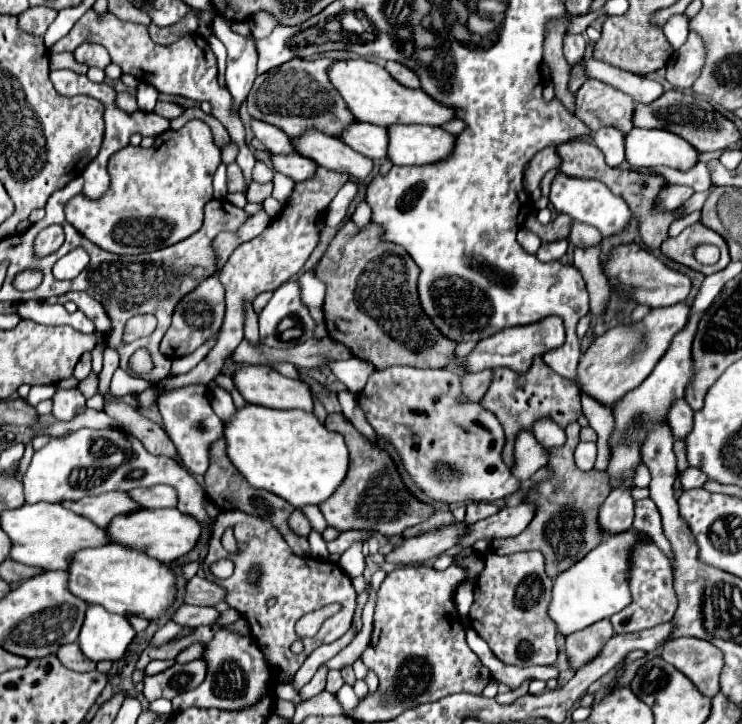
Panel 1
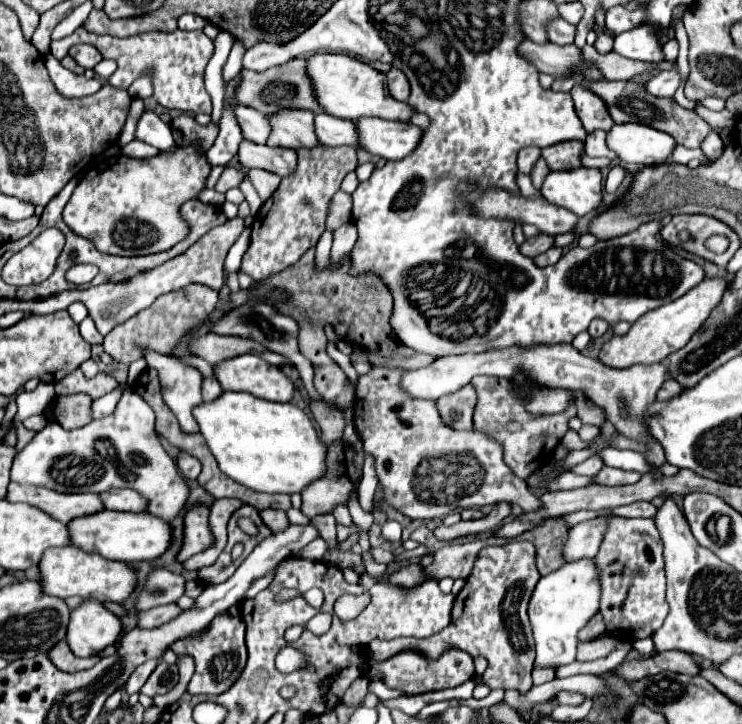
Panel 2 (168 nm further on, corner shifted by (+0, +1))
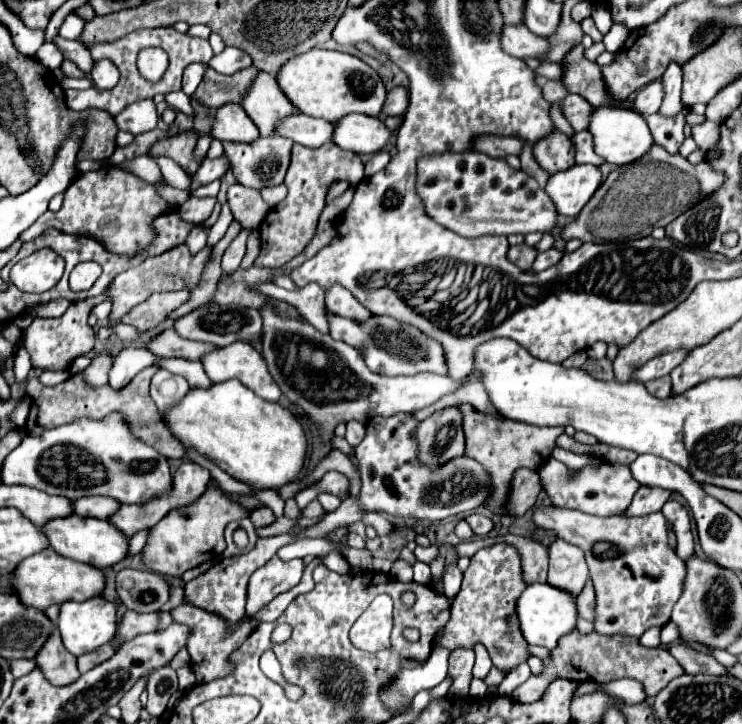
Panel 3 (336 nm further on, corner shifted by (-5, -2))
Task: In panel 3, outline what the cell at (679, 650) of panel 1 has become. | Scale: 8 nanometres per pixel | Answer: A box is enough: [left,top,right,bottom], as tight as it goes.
[514,628,684,702]

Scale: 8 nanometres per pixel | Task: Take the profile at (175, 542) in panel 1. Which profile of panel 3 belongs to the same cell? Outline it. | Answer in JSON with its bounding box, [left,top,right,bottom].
[42,514,128,568]

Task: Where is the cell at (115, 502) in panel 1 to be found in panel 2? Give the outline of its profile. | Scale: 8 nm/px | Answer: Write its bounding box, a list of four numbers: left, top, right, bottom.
[7,481,105,523]

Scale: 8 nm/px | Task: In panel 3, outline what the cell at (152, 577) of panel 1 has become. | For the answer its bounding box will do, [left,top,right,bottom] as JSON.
[10,548,104,610]

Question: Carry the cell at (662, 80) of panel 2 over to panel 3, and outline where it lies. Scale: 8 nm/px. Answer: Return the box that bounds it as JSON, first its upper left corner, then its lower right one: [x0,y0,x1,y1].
[632,80,662,116]

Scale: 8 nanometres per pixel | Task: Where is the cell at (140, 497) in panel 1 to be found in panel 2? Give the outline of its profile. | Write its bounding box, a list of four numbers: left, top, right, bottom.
[101,489,147,511]

